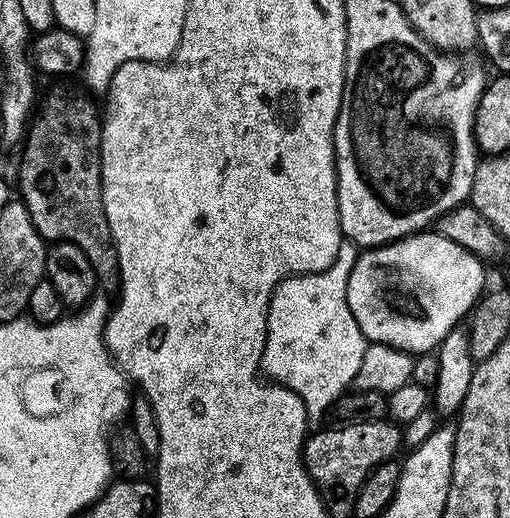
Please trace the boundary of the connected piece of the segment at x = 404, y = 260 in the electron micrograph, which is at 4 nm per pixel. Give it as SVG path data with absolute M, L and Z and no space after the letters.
M436 230L418 231L415 235L397 239L393 243L385 243L381 247L370 247L358 254L355 265L351 269L351 277L347 281L347 305L351 309L359 329L365 334L369 343L391 345L392 347L397 347L400 351L408 351L410 353L429 353L440 347L441 339L447 337L447 333L451 333L451 329L458 326L476 307L477 300L481 298L487 287L487 284L485 284L485 267L486 264L474 257L467 249L463 249L463 245L455 245L455 241L443 237Z

